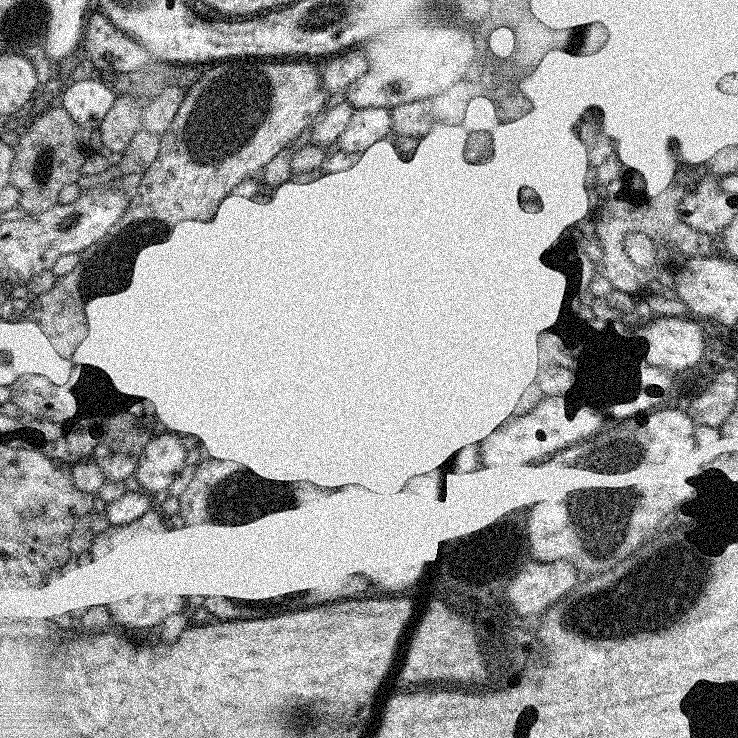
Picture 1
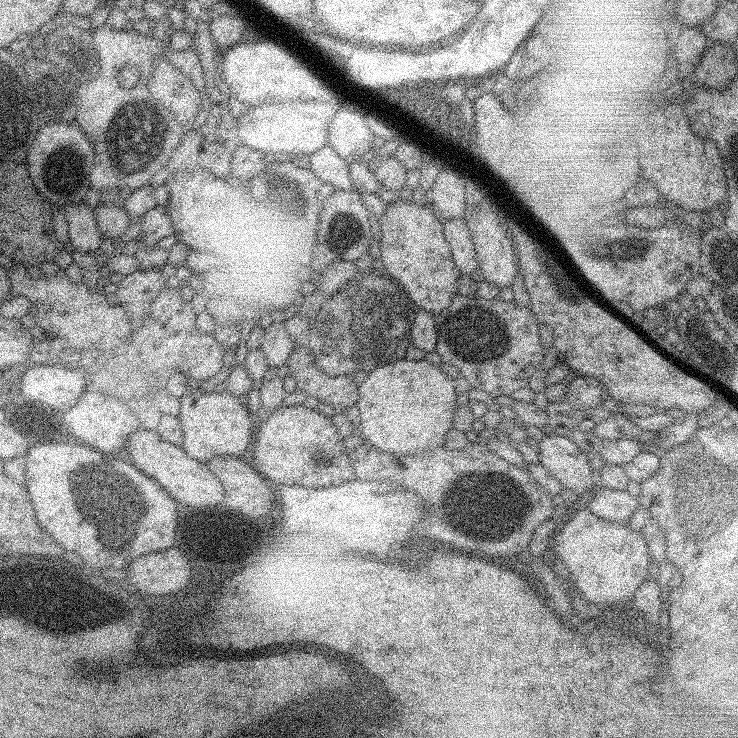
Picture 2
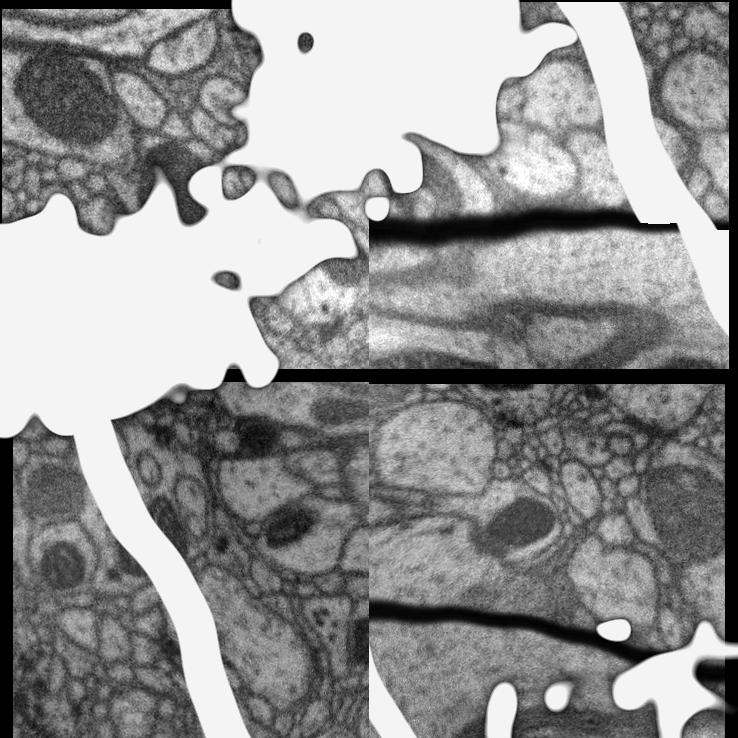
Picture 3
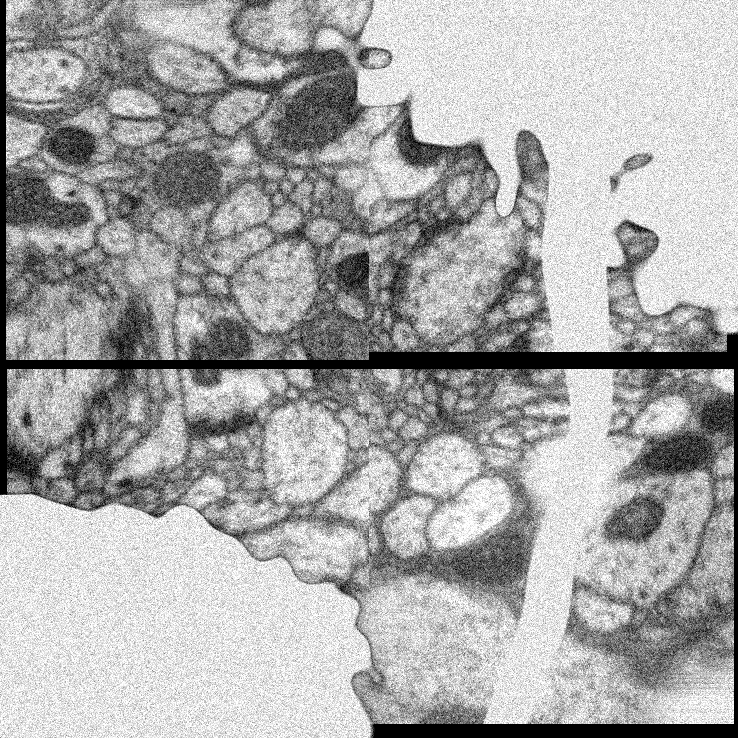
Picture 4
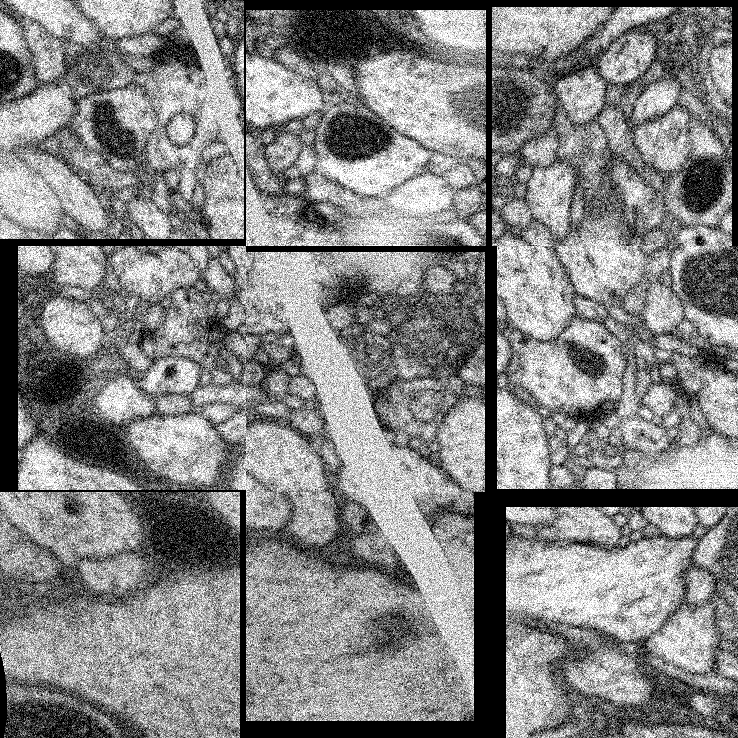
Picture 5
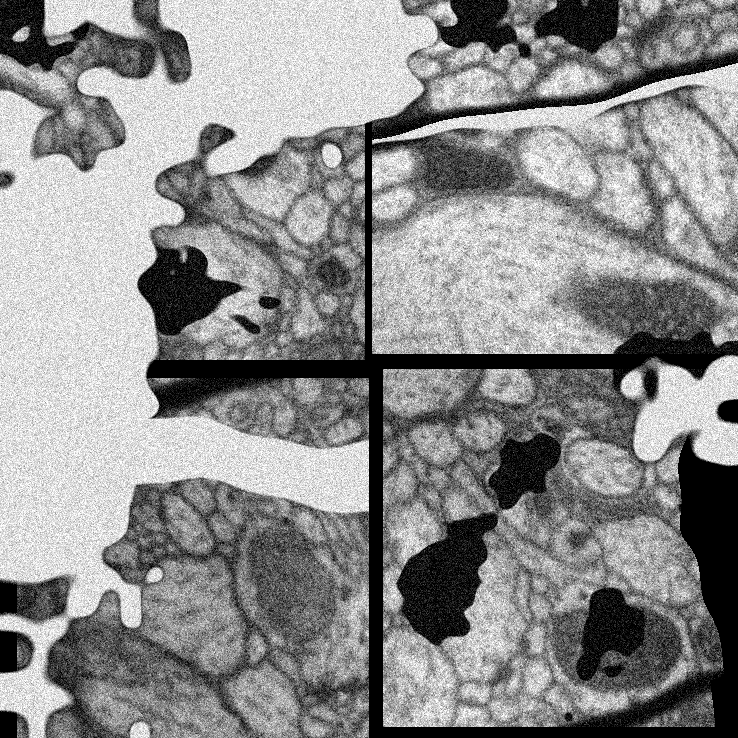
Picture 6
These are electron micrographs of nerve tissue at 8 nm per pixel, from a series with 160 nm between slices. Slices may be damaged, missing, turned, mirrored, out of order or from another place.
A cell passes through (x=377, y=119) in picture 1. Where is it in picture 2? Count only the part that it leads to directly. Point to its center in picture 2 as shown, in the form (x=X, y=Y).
(x=347, y=133)

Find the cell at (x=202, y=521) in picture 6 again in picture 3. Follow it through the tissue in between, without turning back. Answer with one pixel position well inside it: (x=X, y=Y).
(x=581, y=490)

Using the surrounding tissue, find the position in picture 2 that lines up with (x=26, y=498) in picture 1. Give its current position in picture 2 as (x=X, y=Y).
(x=704, y=476)

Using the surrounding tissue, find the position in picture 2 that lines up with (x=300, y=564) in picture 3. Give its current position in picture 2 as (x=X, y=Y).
(x=292, y=144)

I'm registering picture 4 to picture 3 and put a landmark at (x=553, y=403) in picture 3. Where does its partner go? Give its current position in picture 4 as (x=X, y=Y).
(x=175, y=409)

